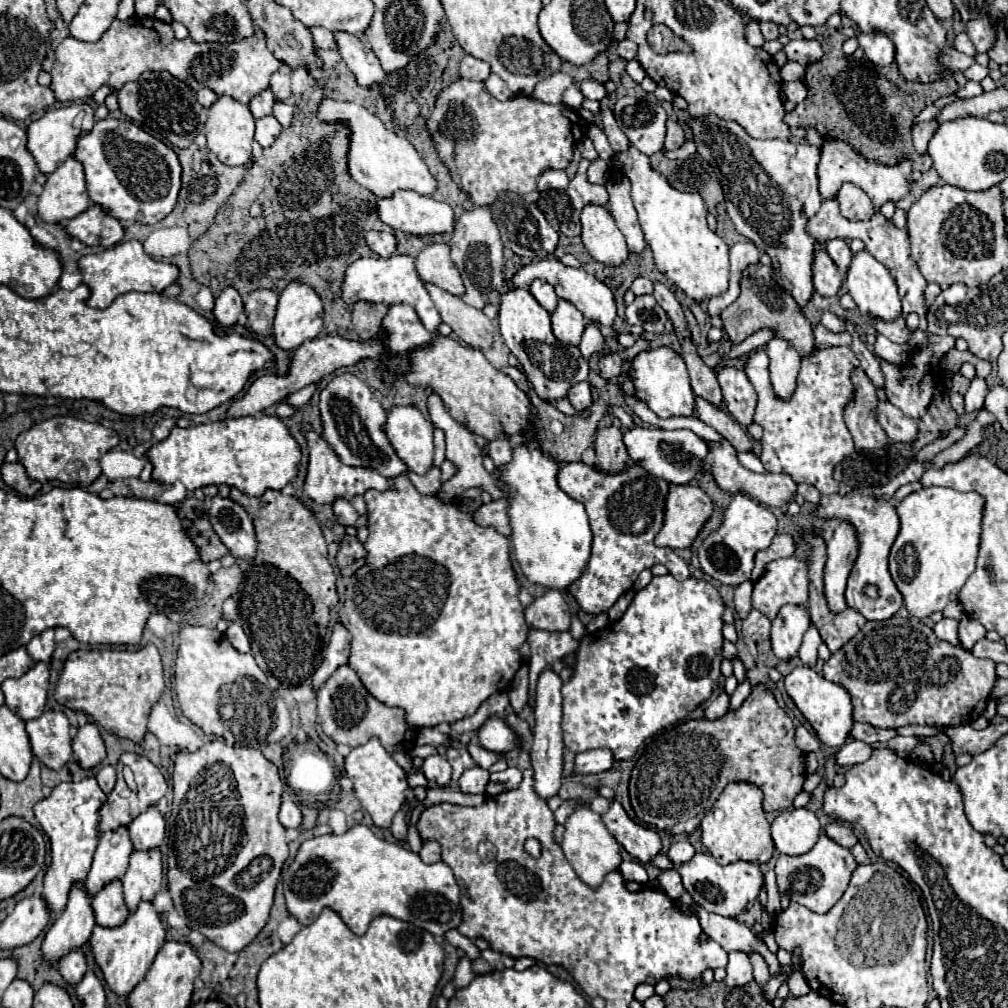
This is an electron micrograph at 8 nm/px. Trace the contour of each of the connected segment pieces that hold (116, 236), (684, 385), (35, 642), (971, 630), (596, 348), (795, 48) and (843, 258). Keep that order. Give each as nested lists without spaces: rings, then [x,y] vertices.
[[[95,203],[81,215],[73,217],[67,223],[65,231],[71,237],[83,241],[85,245],[103,245],[103,247],[117,245],[125,235],[125,227],[121,225],[121,221],[109,215],[103,207],[97,207]]]
[[[669,347],[641,351],[633,361],[631,373],[633,373],[633,385],[635,385],[637,397],[643,399],[657,417],[669,419],[669,417],[691,417],[693,415],[695,395],[689,385],[689,373],[687,373],[685,361],[681,359],[679,353],[675,353]]]
[[[47,629],[47,631],[35,635],[29,641],[27,651],[33,657],[33,661],[45,661],[47,663],[51,659],[51,655],[55,651],[55,639],[53,639],[53,635],[55,635],[55,631],[53,629]]]
[[[963,617],[961,623],[959,623],[959,643],[965,647],[965,649],[973,649],[973,645],[985,637],[985,627],[977,621],[977,619],[971,619],[971,617]]]
[[[587,323],[585,325],[585,331],[581,335],[581,343],[579,343],[579,349],[583,353],[585,359],[589,359],[591,355],[601,355],[605,353],[605,337],[603,333],[599,331],[599,327],[595,323]]]
[[[793,39],[783,47],[783,51],[787,55],[787,61],[797,61],[799,65],[809,65],[823,57],[821,43],[807,39]]]
[[[833,239],[827,243],[827,253],[831,255],[831,259],[835,261],[835,265],[845,273],[851,265],[851,259],[853,259],[853,253],[849,249],[849,245],[843,241],[843,239]]]

